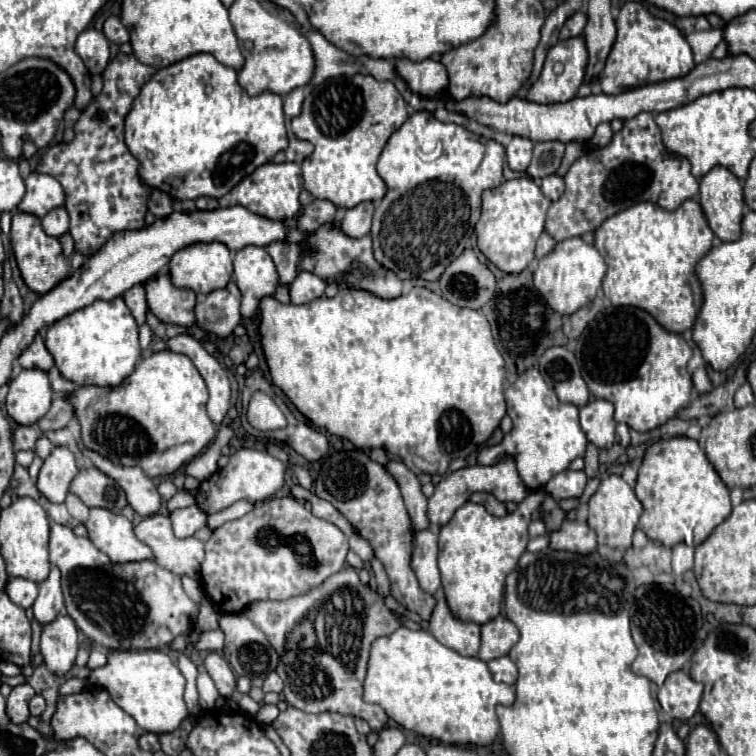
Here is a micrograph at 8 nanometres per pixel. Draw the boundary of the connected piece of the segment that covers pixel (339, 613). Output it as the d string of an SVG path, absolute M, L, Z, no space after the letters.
M343 568L341 572L327 578L321 586L311 588L305 594L293 596L291 600L261 600L251 602L245 608L245 614L255 622L257 628L265 632L271 646L279 654L279 666L277 674L285 682L285 698L291 706L303 710L303 712L339 712L339 714L351 714L355 718L363 718L369 722L371 730L381 732L387 724L387 714L383 708L375 704L363 702L363 680L365 680L365 664L369 660L369 648L375 638L389 636L399 626L409 626L413 630L419 630L421 626L409 618L399 618L393 614L385 602L383 596L379 596L375 590L359 582L359 576L353 568Z

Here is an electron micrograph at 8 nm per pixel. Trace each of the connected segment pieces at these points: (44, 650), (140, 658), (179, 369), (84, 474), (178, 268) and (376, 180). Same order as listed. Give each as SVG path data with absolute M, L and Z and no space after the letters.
M57 616L53 624L43 628L41 634L41 654L45 666L55 676L65 676L77 656L79 640L77 640L77 626L69 616Z
M115 650L109 654L109 662L89 676L91 684L103 686L117 706L121 706L135 722L155 734L167 734L179 728L179 724L189 718L187 704L183 700L185 678L177 664L163 650Z
M153 352L153 356L143 358L133 374L115 387L81 386L69 394L69 402L75 408L75 418L81 426L81 444L87 450L109 458L113 464L139 466L151 478L167 476L179 470L185 462L193 460L207 444L215 438L215 424L205 412L207 386L193 366L189 356L177 352Z
M97 468L81 470L71 482L71 492L77 494L89 508L101 506L113 512L121 512L127 506L123 488L119 488L115 480Z
M217 242L189 244L187 248L181 248L179 252L175 252L169 262L169 276L171 276L173 284L179 288L189 288L193 292L201 292L201 294L209 294L211 290L225 288L227 282L231 280L231 274L233 274L231 252L225 244L217 244Z
M353 74L337 76L315 86L303 100L301 114L291 120L293 134L315 146L313 154L303 162L305 190L309 190L313 198L331 200L341 208L383 198L387 186L375 166L385 142L407 116L407 104L391 80Z

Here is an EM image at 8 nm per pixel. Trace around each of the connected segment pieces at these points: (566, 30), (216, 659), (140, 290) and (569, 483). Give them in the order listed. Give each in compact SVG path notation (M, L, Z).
M577 12L573 14L565 26L561 28L561 34L559 34L559 40L567 40L567 38L575 38L575 36L581 36L583 34L583 28L587 24L587 16L583 12Z
M211 652L211 654L207 654L203 664L205 664L209 676L213 678L219 694L225 698L231 698L233 692L237 690L237 680L235 680L235 674L233 674L231 666L227 664L227 660L221 654Z
M135 284L135 286L131 286L131 288L123 294L123 298L125 298L125 304L129 306L129 310L133 312L135 320L137 320L139 324L143 324L143 322L145 322L145 312L147 312L145 288L143 288L141 284Z
M565 470L565 472L557 474L557 476L553 476L547 482L545 490L557 500L575 498L575 496L583 494L585 484L587 484L587 476L585 476L583 470Z

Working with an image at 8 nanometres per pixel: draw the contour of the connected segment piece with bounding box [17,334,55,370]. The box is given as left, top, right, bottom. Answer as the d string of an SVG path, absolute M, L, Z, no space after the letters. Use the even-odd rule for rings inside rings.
M37 334L35 340L21 352L17 362L21 364L21 368L39 368L39 370L49 370L55 364L53 356L45 348L41 334Z

